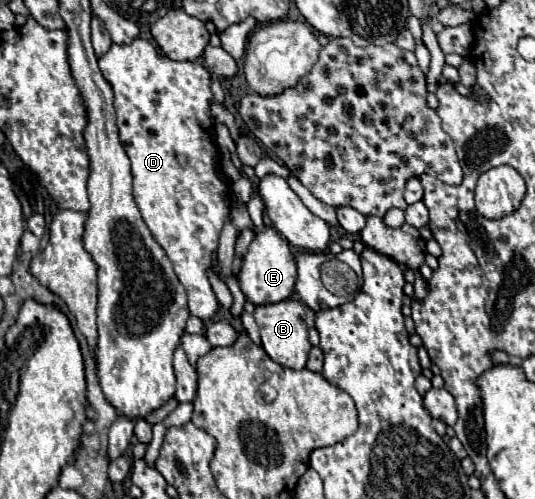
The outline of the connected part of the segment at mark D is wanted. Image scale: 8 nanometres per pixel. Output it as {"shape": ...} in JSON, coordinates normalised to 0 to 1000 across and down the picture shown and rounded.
{"shape":[[[254,76],[247,88],[232,92],[209,88],[206,100],[187,112],[183,132],[213,180],[213,212],[221,232],[217,248],[224,261],[228,293],[247,325],[254,413],[262,417],[288,481],[310,501],[318,525],[325,529],[329,553],[351,589],[355,629],[374,641],[389,641],[407,621],[407,601],[385,557],[385,537],[396,533],[411,461],[426,425],[426,373],[415,353],[404,353],[407,293],[396,269],[400,248],[389,232],[389,204],[396,200],[393,144],[370,124],[325,124],[303,112],[292,88],[265,76]]]}

